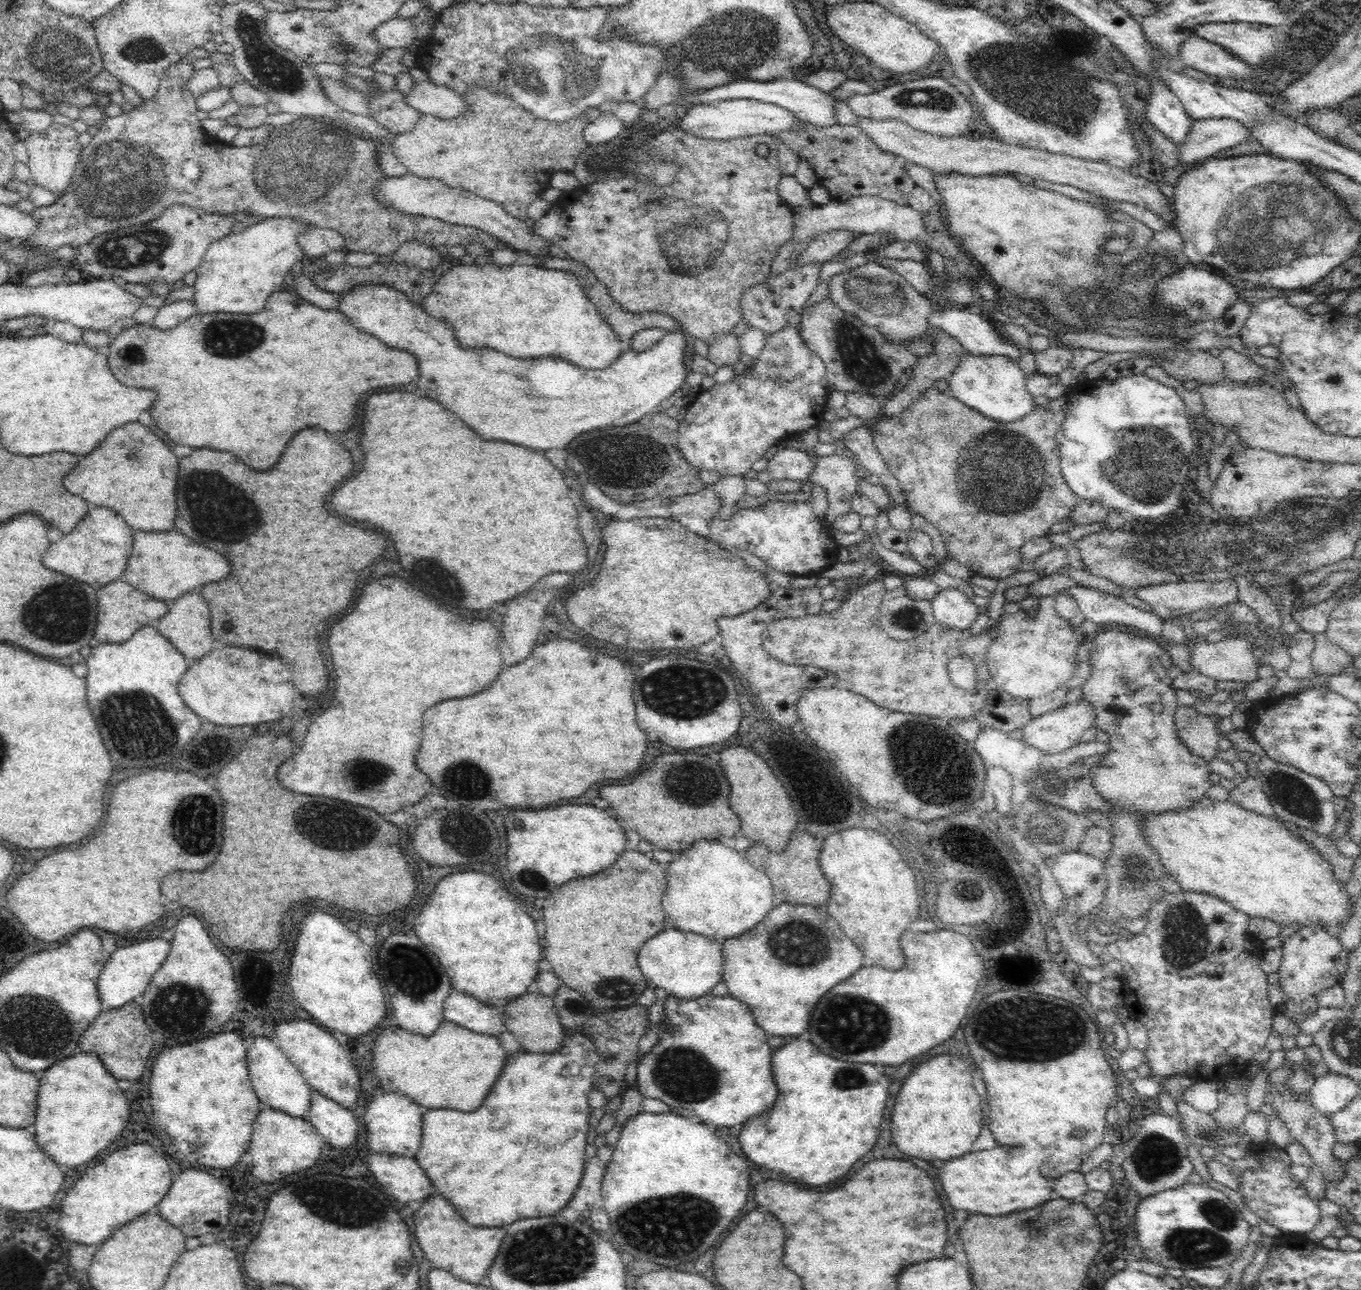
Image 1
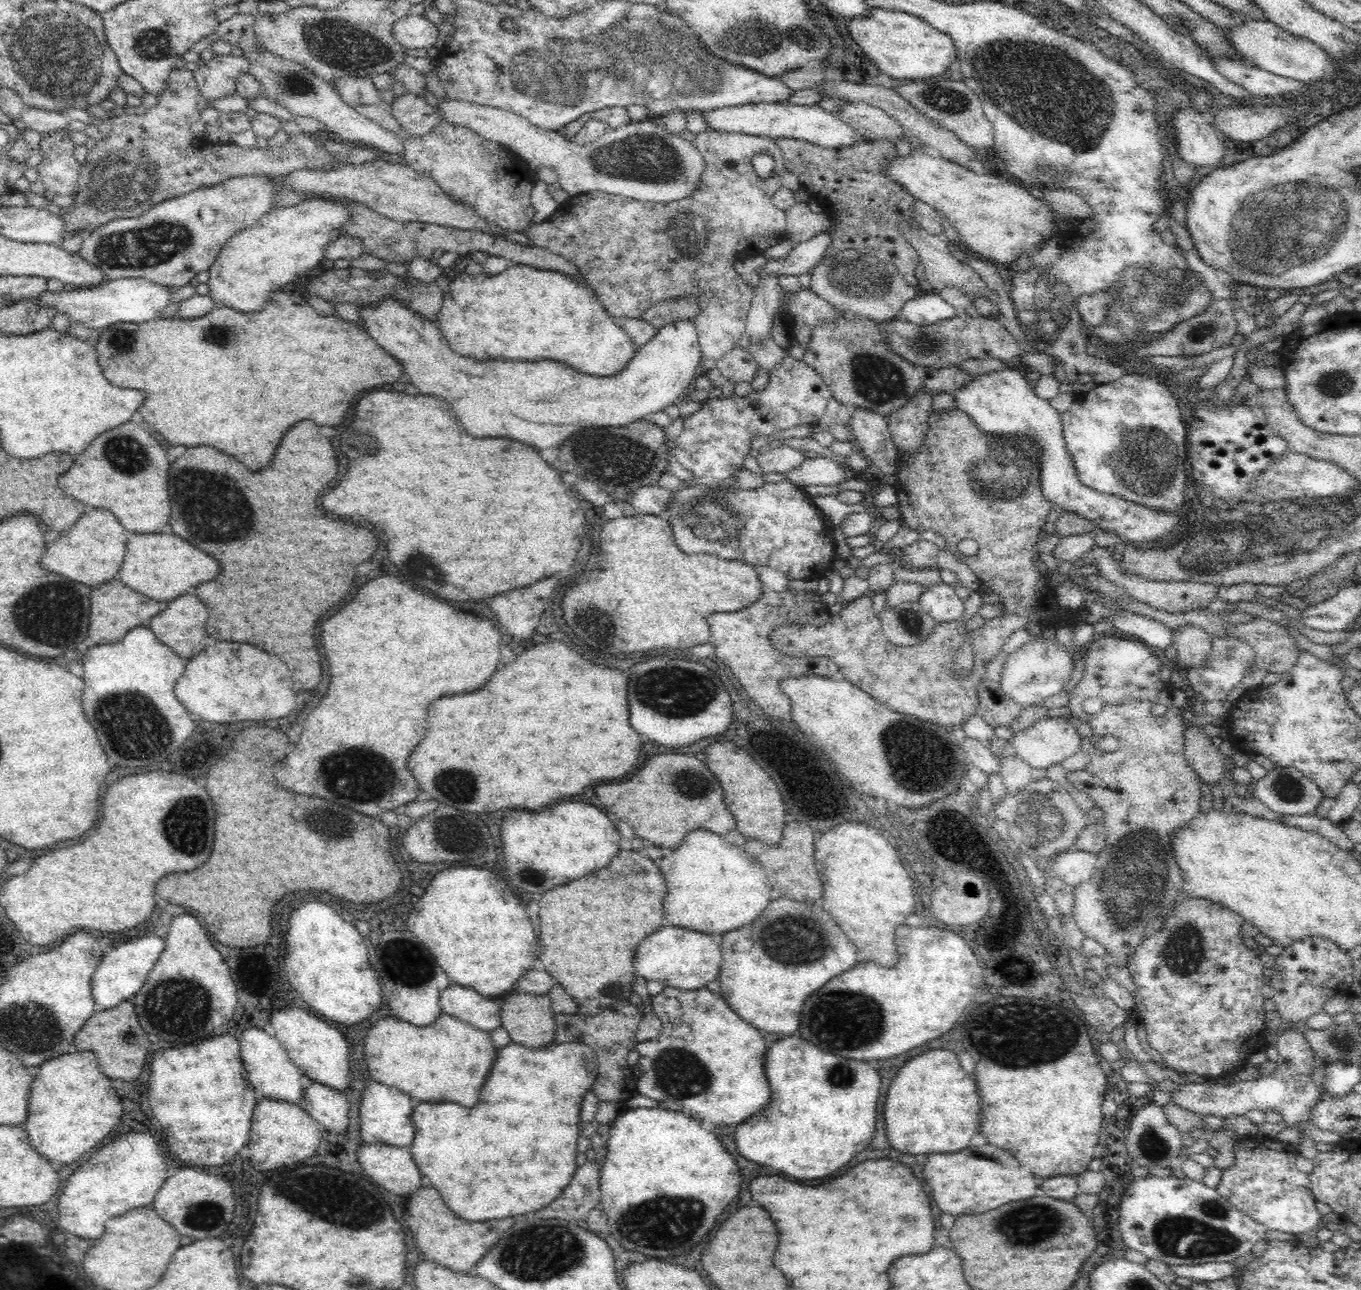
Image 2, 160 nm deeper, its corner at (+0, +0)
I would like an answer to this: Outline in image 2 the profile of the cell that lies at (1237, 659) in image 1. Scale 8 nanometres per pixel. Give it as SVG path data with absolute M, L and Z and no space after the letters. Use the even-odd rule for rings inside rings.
M1182 624L1171 630L1171 635L1172 646L1176 648L1179 662L1184 669L1196 664L1205 664L1212 639L1203 628L1195 624Z

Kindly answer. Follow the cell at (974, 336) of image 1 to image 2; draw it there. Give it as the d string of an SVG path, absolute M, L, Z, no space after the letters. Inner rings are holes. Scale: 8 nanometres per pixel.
M919 292L901 309L901 317L914 324L930 325L963 314L945 302L938 293Z

